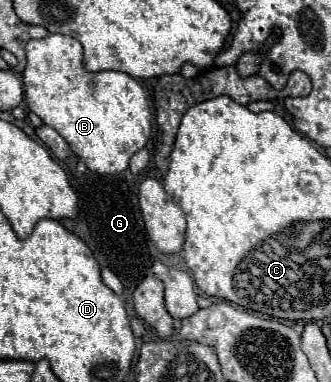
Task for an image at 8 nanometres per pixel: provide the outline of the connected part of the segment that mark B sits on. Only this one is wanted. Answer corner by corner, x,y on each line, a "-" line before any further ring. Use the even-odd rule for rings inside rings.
48,35
44,39
32,39
26,43
26,57
28,61
22,73
22,81
28,109
34,111
44,125
54,127
92,173
116,175
128,169
130,157
146,146
152,131
150,101
141,83
122,71
88,73
82,65
82,45
70,35

